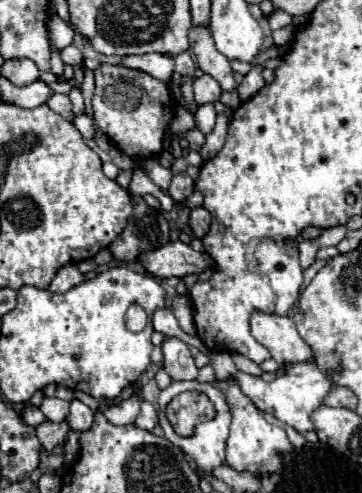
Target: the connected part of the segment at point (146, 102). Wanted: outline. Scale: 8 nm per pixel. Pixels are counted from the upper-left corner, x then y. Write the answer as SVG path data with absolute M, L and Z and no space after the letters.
M101 64L95 70L93 120L109 140L131 158L151 158L161 152L163 134L171 120L169 86L145 72Z

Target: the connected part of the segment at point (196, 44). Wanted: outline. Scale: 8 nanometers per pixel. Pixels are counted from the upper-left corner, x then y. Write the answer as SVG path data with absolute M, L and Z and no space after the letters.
M191 26L189 30L189 44L191 50L197 58L197 66L213 76L223 90L235 90L237 84L233 80L233 70L229 60L225 60L225 56L221 56L221 52L217 52L211 32L207 26Z

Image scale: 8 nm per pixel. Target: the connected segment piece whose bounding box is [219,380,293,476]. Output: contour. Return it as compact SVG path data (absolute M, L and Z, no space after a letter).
M233 380L219 382L219 386L225 392L227 402L231 406L231 412L233 412L231 432L229 432L229 438L227 438L227 458L225 458L225 462L231 468L235 468L237 472L251 472L255 476L259 476L259 474L265 476L265 474L275 472L281 464L281 458L293 450L289 440L287 440L285 430L267 422L265 416L257 410L257 406L247 396L241 394L241 390L237 388L237 384L233 384Z

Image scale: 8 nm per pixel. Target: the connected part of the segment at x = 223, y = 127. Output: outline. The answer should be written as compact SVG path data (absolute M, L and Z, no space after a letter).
M229 108L225 114L219 114L219 116L217 116L217 124L215 124L213 132L211 132L211 134L207 134L207 140L205 140L203 148L199 150L199 154L201 154L201 158L203 158L203 160L213 158L213 156L221 150L221 146L225 144L225 134L227 134L229 116L231 116L231 108Z

